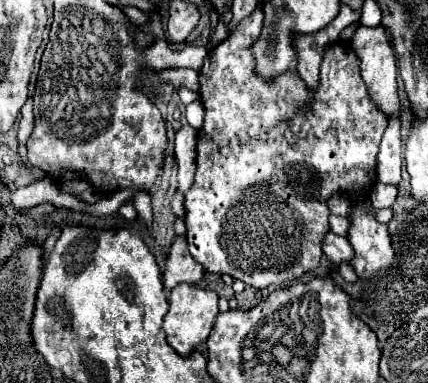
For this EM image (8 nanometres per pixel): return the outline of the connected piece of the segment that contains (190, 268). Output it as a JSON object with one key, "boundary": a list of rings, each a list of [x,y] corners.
{"boundary":[[[176,235],[168,253],[166,271],[162,275],[162,283],[166,289],[176,287],[178,283],[196,285],[204,275],[204,267],[188,253],[188,241],[184,235]]]}

